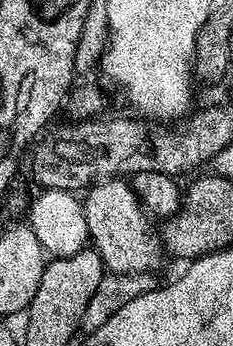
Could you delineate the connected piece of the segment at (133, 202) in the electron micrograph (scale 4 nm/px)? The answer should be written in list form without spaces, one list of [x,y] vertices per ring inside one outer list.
[[[111,176],[95,181],[85,191],[82,211],[93,249],[98,251],[107,271],[115,274],[157,271],[164,255],[162,239],[159,231],[150,227],[151,219],[125,177]]]

